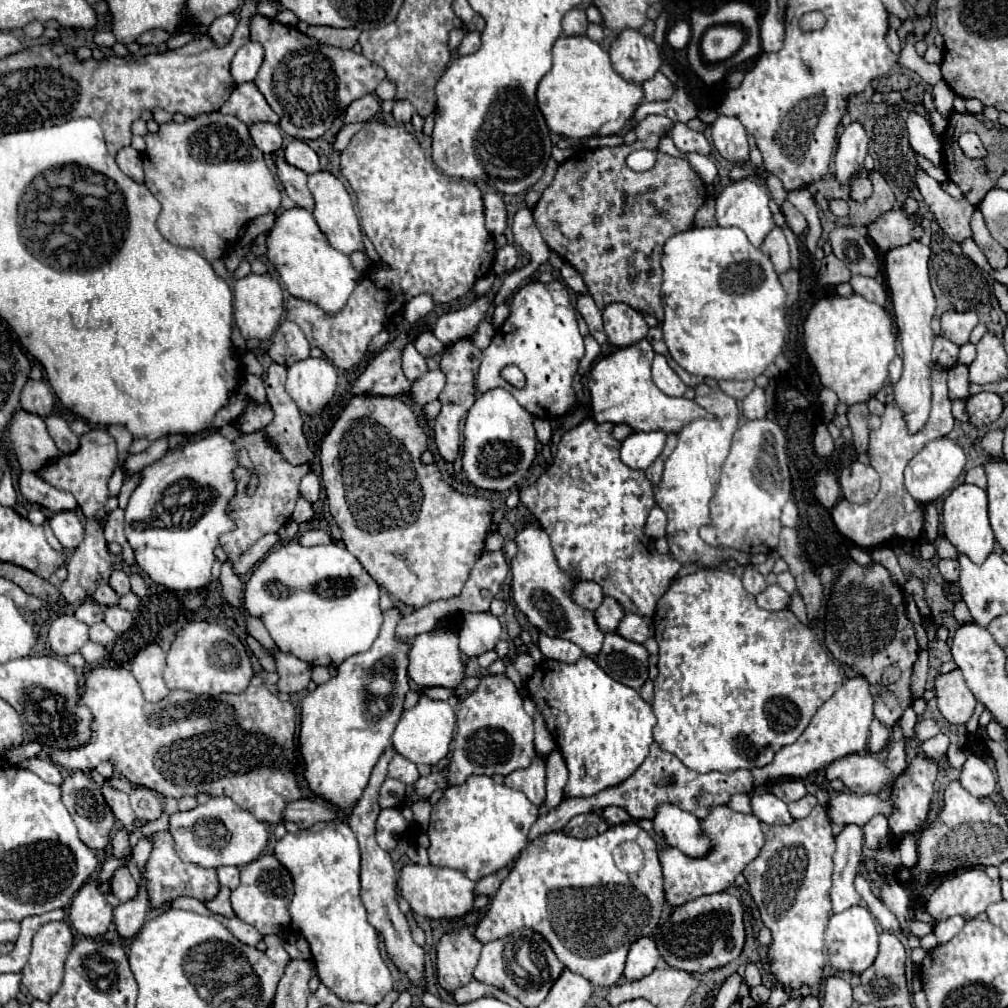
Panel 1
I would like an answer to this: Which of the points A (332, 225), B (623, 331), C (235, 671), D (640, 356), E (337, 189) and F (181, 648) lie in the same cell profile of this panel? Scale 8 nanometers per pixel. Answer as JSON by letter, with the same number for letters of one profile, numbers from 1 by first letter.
{"A":1,"B":2,"C":3,"D":4,"E":1,"F":3}

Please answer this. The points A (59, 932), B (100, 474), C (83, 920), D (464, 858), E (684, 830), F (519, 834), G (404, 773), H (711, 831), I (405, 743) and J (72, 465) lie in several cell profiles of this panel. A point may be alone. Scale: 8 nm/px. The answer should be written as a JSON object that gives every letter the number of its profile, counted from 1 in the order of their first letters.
{"A":1,"B":2,"C":3,"D":4,"E":5,"F":4,"G":6,"H":7,"I":8,"J":2}

